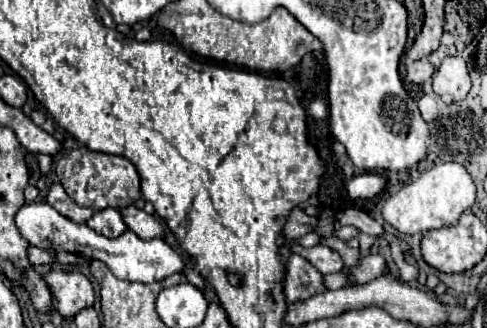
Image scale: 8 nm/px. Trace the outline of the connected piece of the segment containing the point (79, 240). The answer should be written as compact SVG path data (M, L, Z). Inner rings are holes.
M26 203L18 215L16 215L16 227L24 235L24 239L30 241L30 245L44 247L48 251L70 251L76 255L82 255L82 259L98 259L108 265L108 269L118 277L126 281L140 281L140 283L154 283L160 281L176 271L184 269L184 257L176 253L164 239L140 239L134 231L126 229L120 237L110 239L96 231L92 231L88 225L80 225L70 221L68 217L60 215L54 207L48 203Z

